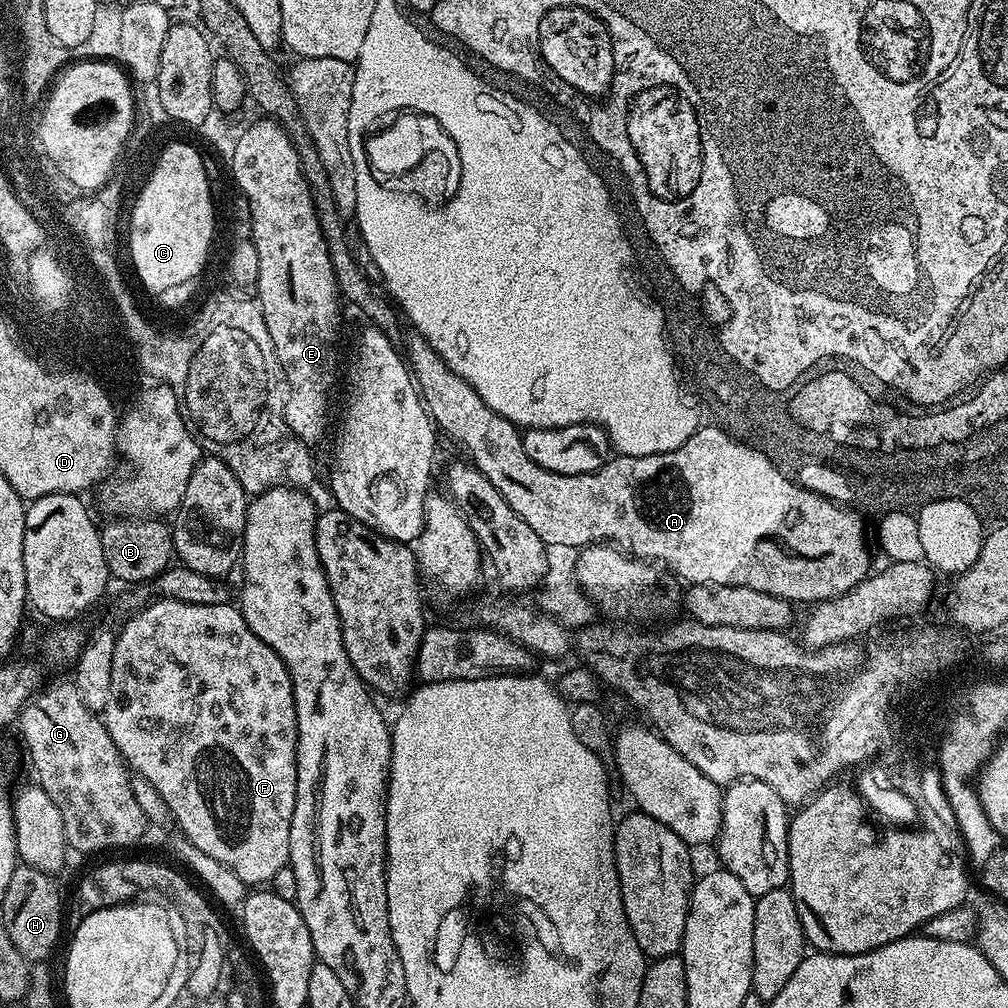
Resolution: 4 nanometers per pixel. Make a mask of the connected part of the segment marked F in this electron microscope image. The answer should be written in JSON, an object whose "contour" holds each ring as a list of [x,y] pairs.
{"contour":[[[167,598],[153,601],[124,621],[116,640],[110,666],[110,698],[106,698],[102,713],[106,730],[110,738],[114,738],[114,746],[118,746],[129,769],[135,775],[147,778],[154,790],[166,798],[175,827],[190,843],[232,870],[247,886],[267,885],[278,870],[289,867],[290,822],[294,818],[296,801],[296,711],[288,667],[274,650],[270,650],[270,646],[266,646],[266,642],[262,642],[262,638],[258,638],[258,634],[254,634],[254,630],[250,630],[250,626],[246,626],[246,618],[235,603],[202,606]]]}

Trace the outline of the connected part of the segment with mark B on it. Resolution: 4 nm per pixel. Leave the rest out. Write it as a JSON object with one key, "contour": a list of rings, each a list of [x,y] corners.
{"contour":[[[112,518],[108,525],[100,528],[100,541],[102,542],[102,554],[106,558],[111,579],[125,580],[128,586],[140,586],[143,580],[155,581],[156,577],[162,575],[170,567],[174,560],[174,549],[172,546],[172,529],[160,518]]]}

